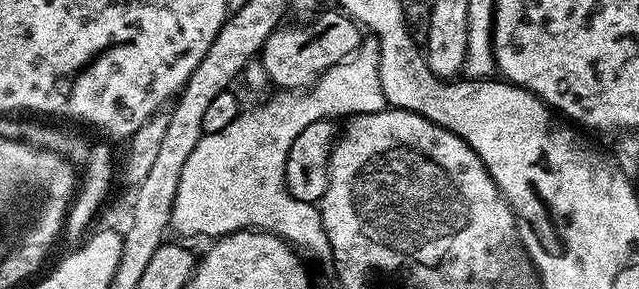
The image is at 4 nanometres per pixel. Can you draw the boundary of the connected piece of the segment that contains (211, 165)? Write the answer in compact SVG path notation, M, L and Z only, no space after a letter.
M369 37L362 42L357 48L357 54L344 59L342 63L335 64L331 69L327 69L317 78L316 83L312 87L298 93L295 91L281 91L273 93L269 100L262 107L253 107L250 111L242 110L238 114L235 121L231 121L231 125L227 125L227 129L223 129L219 133L211 133L210 135L202 134L199 145L195 145L195 150L191 153L191 157L187 157L187 165L183 165L183 177L179 177L179 187L175 193L173 201L173 220L171 222L172 230L178 231L181 235L213 235L209 237L220 237L222 235L230 235L233 231L248 231L250 229L271 229L274 235L278 235L280 239L284 239L286 243L292 245L302 256L313 259L330 258L329 242L327 241L327 233L323 229L323 221L321 213L316 203L308 203L307 201L299 201L293 194L289 192L285 185L285 166L287 165L287 153L291 153L291 145L295 141L295 137L299 137L299 133L303 133L303 129L307 129L307 125L311 125L320 119L332 120L333 115L345 115L344 117L352 117L354 115L370 115L371 113L379 113L386 110L387 104L383 97L383 89L379 81L379 45L376 39Z

